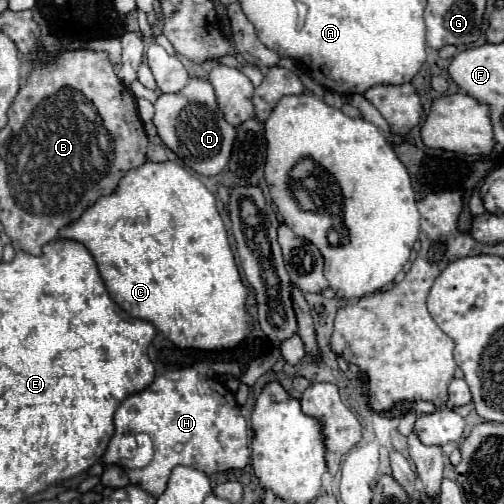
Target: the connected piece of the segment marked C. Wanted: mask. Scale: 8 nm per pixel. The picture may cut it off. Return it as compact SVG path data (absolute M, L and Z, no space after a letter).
M148 161L128 171L112 195L98 199L78 221L64 227L58 237L82 243L92 253L104 285L118 307L134 319L150 321L176 347L214 351L236 347L246 339L250 331L250 319L244 309L248 289L240 281L216 199L182 165L174 161Z

